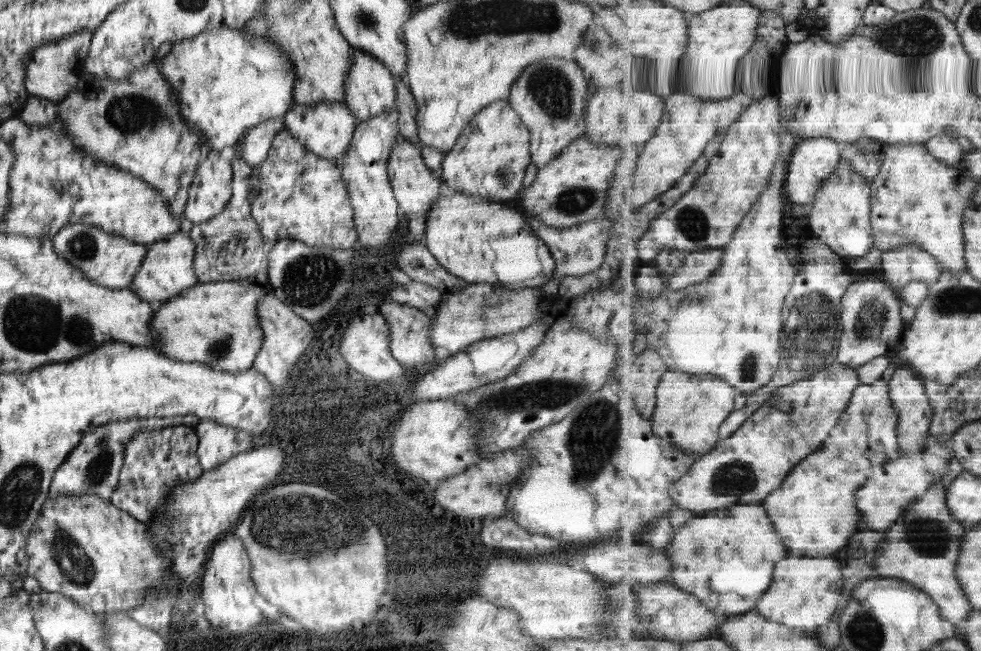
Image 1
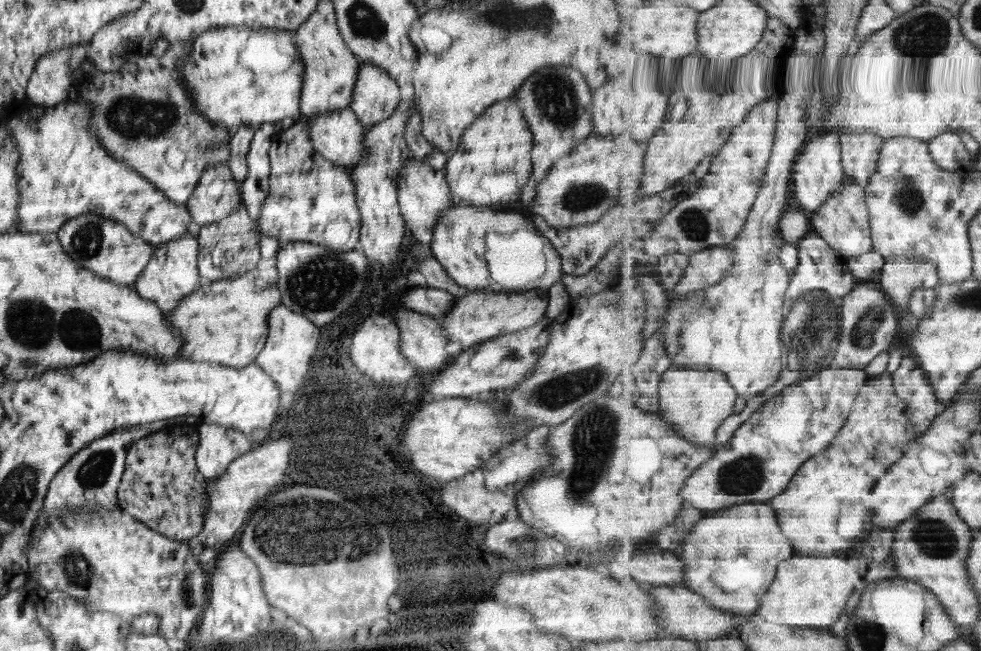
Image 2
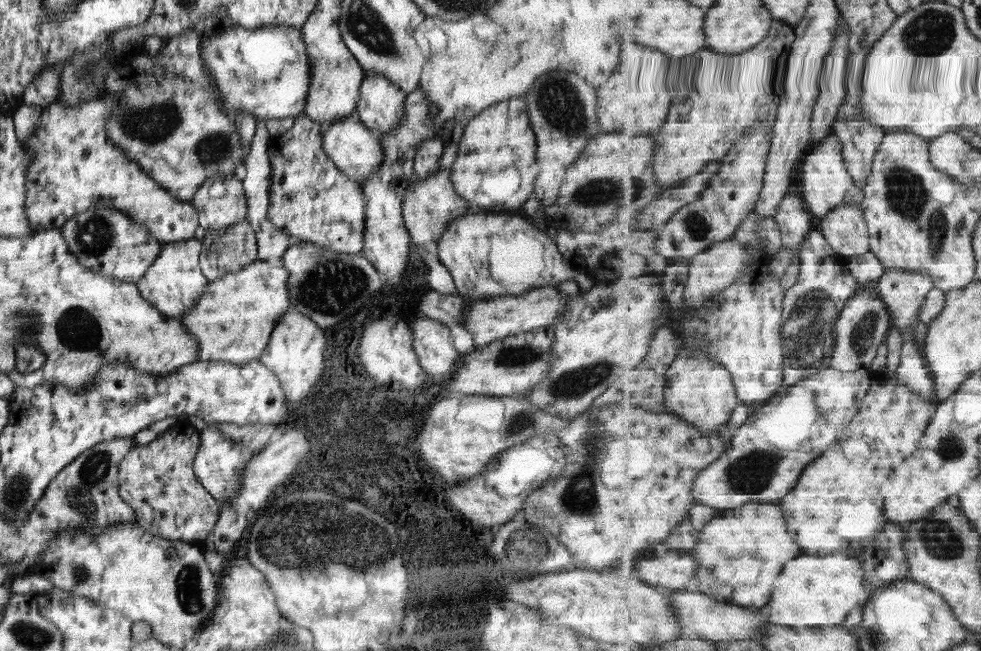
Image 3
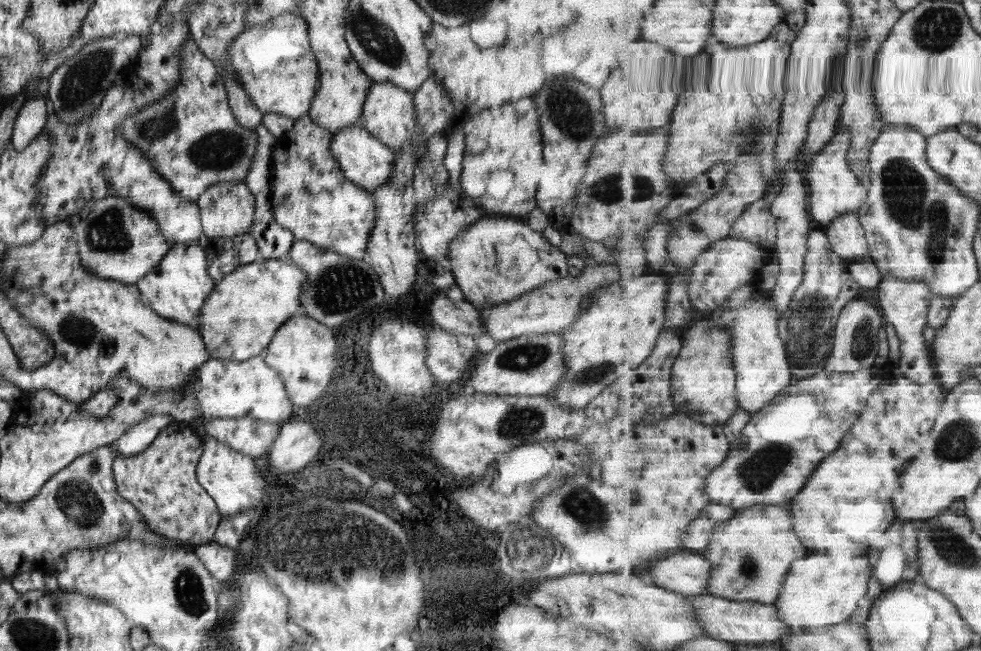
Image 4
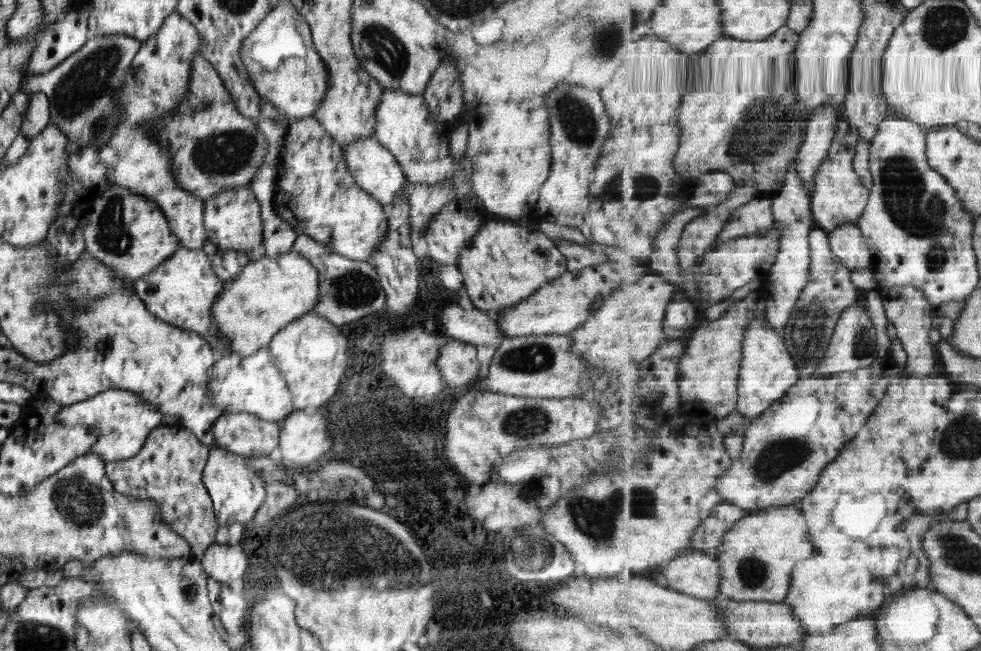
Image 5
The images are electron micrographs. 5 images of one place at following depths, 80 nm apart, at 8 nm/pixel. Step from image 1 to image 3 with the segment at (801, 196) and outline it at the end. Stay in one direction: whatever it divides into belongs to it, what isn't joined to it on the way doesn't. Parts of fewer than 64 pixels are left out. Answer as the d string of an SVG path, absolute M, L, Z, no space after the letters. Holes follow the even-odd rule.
M836 133L823 141L813 144L805 154L799 176L801 194L810 204L810 210L819 218L827 216L832 210L843 206L848 202L863 202L864 189L855 181L851 172L847 169L844 157L844 143Z

